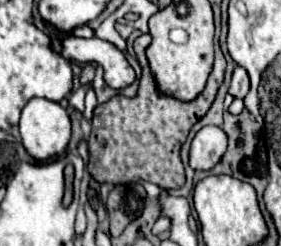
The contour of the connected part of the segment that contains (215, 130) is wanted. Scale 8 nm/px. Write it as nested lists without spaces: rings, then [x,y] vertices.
[[[202,127],[190,145],[190,167],[208,171],[224,155],[228,139],[220,127]]]

